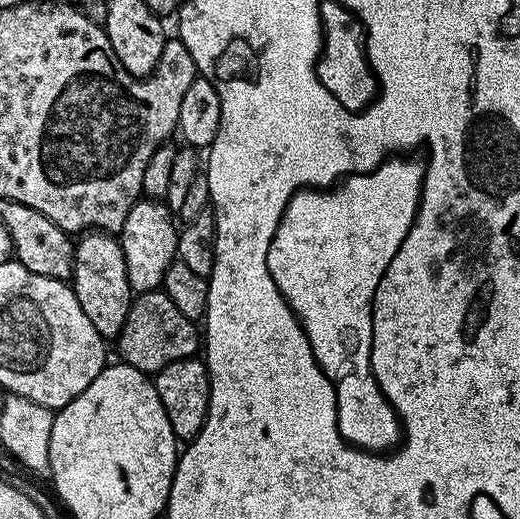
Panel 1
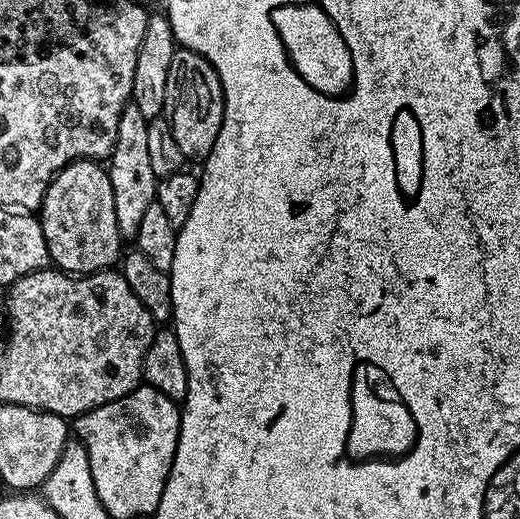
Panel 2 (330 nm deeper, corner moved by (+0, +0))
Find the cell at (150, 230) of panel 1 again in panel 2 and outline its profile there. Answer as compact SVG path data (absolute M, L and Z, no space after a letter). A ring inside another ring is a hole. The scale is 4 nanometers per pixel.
M129 102L122 110L122 118L118 118L118 136L106 164L110 186L114 186L114 215L118 217L118 230L124 238L136 237L146 210L156 203L158 177L150 166L150 141L146 138L148 122L142 118L138 106Z

